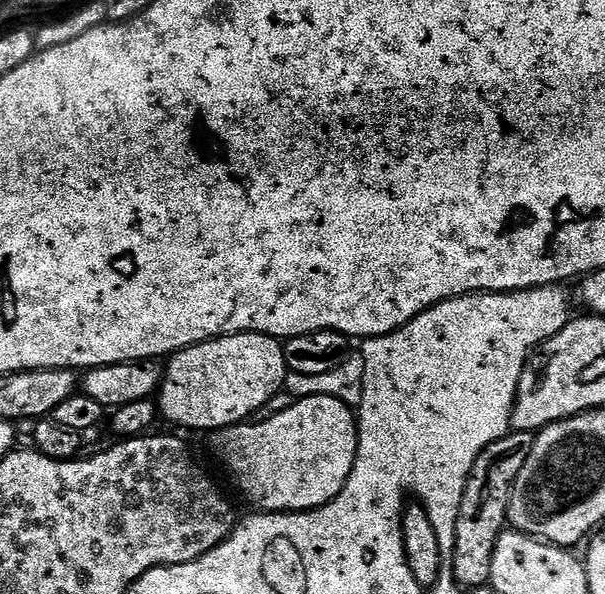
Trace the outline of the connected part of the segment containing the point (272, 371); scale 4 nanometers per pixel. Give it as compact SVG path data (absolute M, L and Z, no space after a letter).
M232 333L230 337L215 337L180 349L168 358L159 390L159 413L181 429L228 429L230 425L248 422L252 418L249 416L259 412L283 389L286 381L285 346L278 338L268 337L266 333Z

